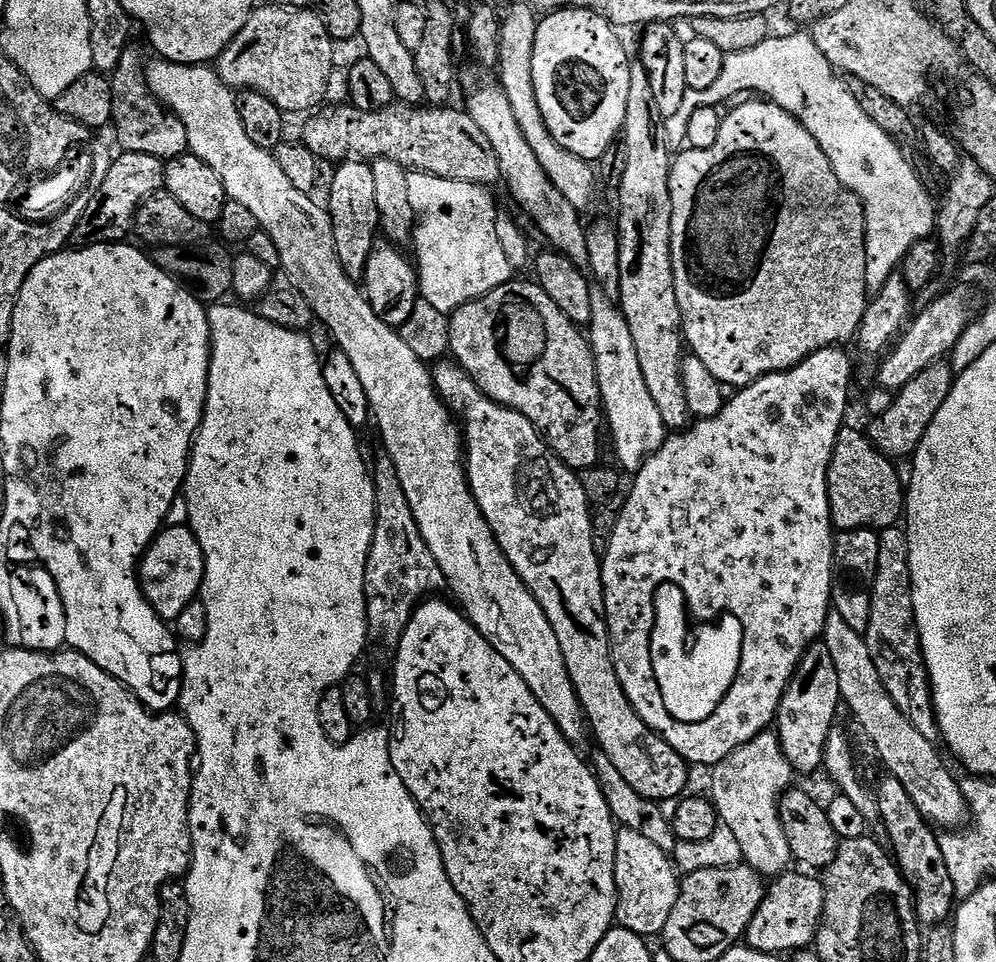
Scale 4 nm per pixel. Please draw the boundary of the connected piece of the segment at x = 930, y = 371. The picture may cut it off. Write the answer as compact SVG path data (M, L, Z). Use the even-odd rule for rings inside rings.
M941 362L934 366L926 366L926 370L918 374L918 378L910 378L910 382L906 382L906 386L902 386L899 392L895 393L890 410L875 417L871 421L872 425L866 428L866 435L877 451L889 458L911 457L916 447L922 442L926 430L930 430L930 422L934 422L934 414L942 410L942 402L946 402L950 390L956 385L956 377L957 373L953 371L951 363Z

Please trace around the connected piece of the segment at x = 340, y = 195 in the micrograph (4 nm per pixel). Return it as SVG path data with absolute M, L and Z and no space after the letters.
M346 159L335 165L332 185L328 188L326 211L334 230L334 250L342 270L351 280L363 281L364 271L373 250L378 247L380 215L374 183L374 170L367 159Z

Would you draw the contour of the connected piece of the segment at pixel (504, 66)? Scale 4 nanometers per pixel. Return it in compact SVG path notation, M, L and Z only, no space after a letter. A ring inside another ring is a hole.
M516 4L508 13L503 13L500 20L500 49L495 63L500 67L498 83L510 101L510 110L514 110L514 118L530 142L530 150L542 162L542 168L546 170L548 177L566 198L566 202L577 210L588 208L596 200L596 184L598 185L598 172L589 161L578 158L578 154L570 154L550 134L546 126L546 118L542 118L542 110L538 110L538 94L534 94L534 38L536 37L536 25L538 16L531 7L524 4Z

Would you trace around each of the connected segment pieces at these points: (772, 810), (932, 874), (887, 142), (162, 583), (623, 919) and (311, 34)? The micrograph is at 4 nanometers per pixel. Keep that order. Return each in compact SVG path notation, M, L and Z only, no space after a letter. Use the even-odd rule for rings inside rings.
M772 730L759 732L753 740L733 748L729 756L717 759L717 761L716 769L712 772L710 799L716 806L721 825L731 830L734 838L738 838L738 846L742 846L744 855L743 863L759 872L764 878L784 875L793 867L794 861L790 842L786 842L786 830L782 830L780 821L780 798L793 787L794 773L792 764L782 750L779 736Z
M887 774L881 777L880 785L875 785L874 788L876 800L880 803L880 821L882 829L884 828L892 842L891 853L904 875L905 882L912 889L916 919L924 926L945 923L953 915L958 901L954 894L954 884L950 882L950 870L946 870L946 858L942 854L940 836L920 813L918 806L910 802L910 794L906 794L902 782Z
M776 36L758 42L754 50L738 50L729 52L724 57L724 72L706 90L694 90L682 98L682 107L670 114L663 121L664 137L669 149L680 150L686 144L686 126L690 126L690 118L700 108L720 108L727 100L735 101L739 92L752 92L757 97L777 104L786 110L799 124L822 146L822 154L830 158L830 166L834 166L834 174L842 182L842 186L850 189L860 200L864 208L864 225L866 226L866 286L869 293L874 294L890 277L897 275L898 269L904 263L904 255L913 248L919 240L929 239L936 232L937 205L932 205L926 196L924 184L916 173L916 168L904 157L899 143L876 125L862 110L858 98L850 94L847 83L836 77L837 69L833 61L824 57L824 52L808 36Z
M165 527L157 534L155 540L144 554L138 569L140 586L145 598L154 606L154 610L166 622L174 622L186 606L197 599L204 584L204 555L198 538L191 528Z
M619 827L615 844L617 925L645 938L661 935L680 893L680 876L671 855L636 830Z
M260 6L253 11L246 26L242 26L239 34L226 46L218 61L218 71L222 82L228 88L261 92L275 102L285 114L308 111L311 113L325 103L323 100L328 92L328 79L332 76L332 47L332 36L315 11Z

